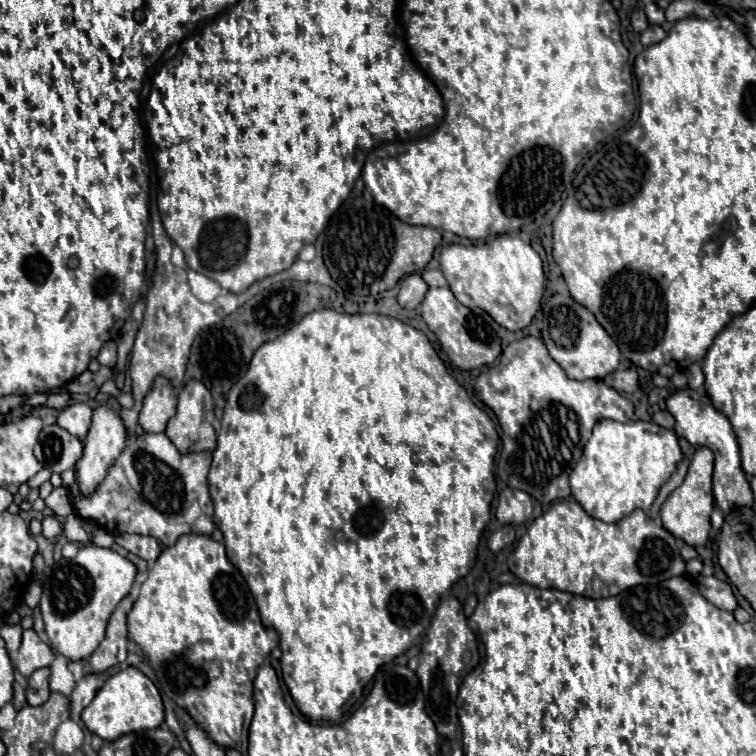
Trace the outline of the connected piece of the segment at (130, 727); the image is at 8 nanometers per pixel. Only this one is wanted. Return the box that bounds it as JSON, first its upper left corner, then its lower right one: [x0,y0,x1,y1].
[82,666,164,742]

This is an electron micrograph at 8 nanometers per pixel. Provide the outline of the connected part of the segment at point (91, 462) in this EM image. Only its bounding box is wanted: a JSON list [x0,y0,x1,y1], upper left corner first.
[78,408,126,496]

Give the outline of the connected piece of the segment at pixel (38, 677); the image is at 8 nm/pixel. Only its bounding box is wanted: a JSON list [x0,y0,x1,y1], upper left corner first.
[26,668,50,706]

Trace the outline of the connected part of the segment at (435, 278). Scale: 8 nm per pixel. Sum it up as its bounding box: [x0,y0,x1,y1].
[422,270,448,288]

